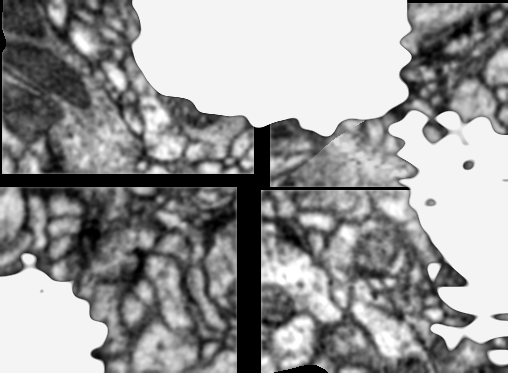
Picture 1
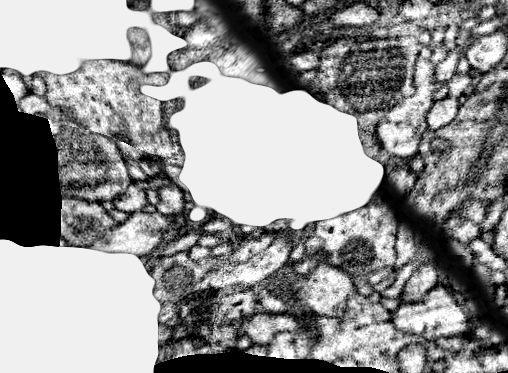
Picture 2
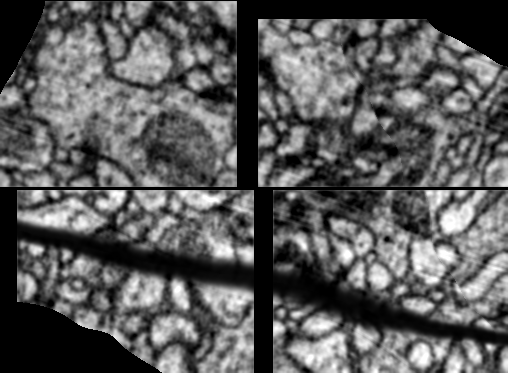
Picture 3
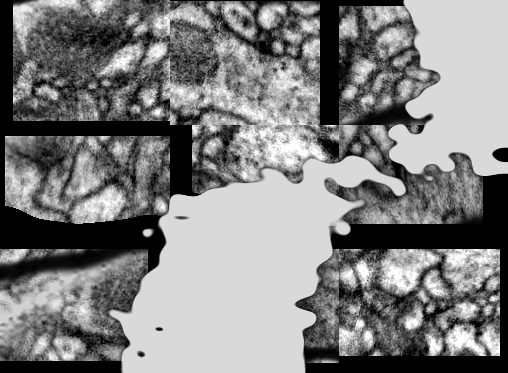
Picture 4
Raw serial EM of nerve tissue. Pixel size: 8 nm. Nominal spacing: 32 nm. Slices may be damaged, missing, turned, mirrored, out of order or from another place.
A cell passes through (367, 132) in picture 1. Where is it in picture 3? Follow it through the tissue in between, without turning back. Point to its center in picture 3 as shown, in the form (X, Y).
(267, 137)

